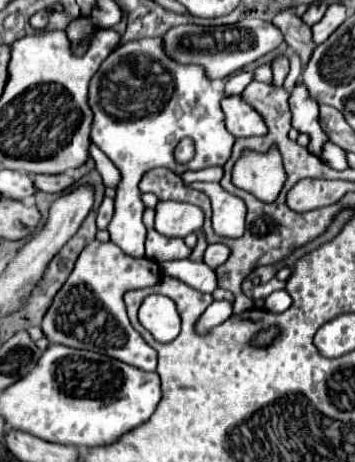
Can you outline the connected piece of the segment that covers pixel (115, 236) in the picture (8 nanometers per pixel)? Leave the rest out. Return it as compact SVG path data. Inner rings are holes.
M141 38L133 42L125 42L119 48L115 48L97 74L91 80L89 86L89 106L95 114L93 118L93 128L91 128L91 142L99 146L111 162L119 168L121 172L121 182L117 184L117 194L115 194L115 214L113 220L109 222L107 232L111 234L111 242L117 244L125 254L129 256L145 256L145 238L147 230L143 226L143 212L145 204L141 200L141 192L137 188L141 176L149 168L169 168L175 174L183 174L187 170L203 170L209 166L223 166L227 158L231 156L231 146L235 138L229 134L223 122L223 112L221 112L221 98L225 96L223 92L223 82L215 82L205 74L203 66L197 64L179 64L177 60L169 58L163 46L161 38ZM181 138L193 138L195 142L195 158L187 164L177 164L173 158L173 150Z

